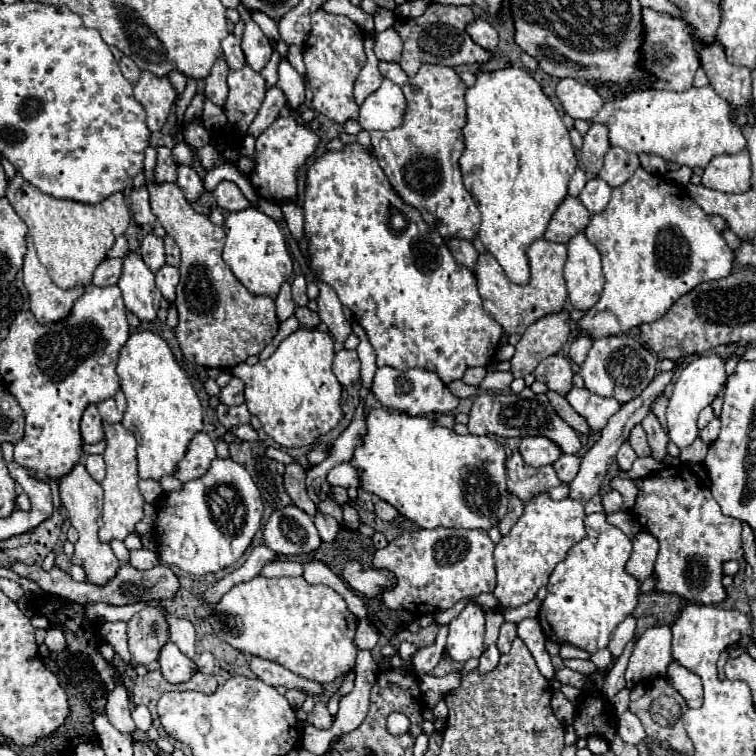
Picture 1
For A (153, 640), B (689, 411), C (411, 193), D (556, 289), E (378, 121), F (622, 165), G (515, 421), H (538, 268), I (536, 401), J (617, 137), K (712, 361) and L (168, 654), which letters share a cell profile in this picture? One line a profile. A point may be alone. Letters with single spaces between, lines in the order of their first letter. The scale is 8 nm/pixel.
A
B K
C
D H
E
F
G I
J
L

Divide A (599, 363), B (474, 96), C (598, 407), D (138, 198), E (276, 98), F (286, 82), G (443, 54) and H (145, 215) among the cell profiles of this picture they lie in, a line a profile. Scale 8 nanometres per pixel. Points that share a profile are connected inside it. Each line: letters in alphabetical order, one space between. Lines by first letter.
A
B
C
D H
E
F
G

